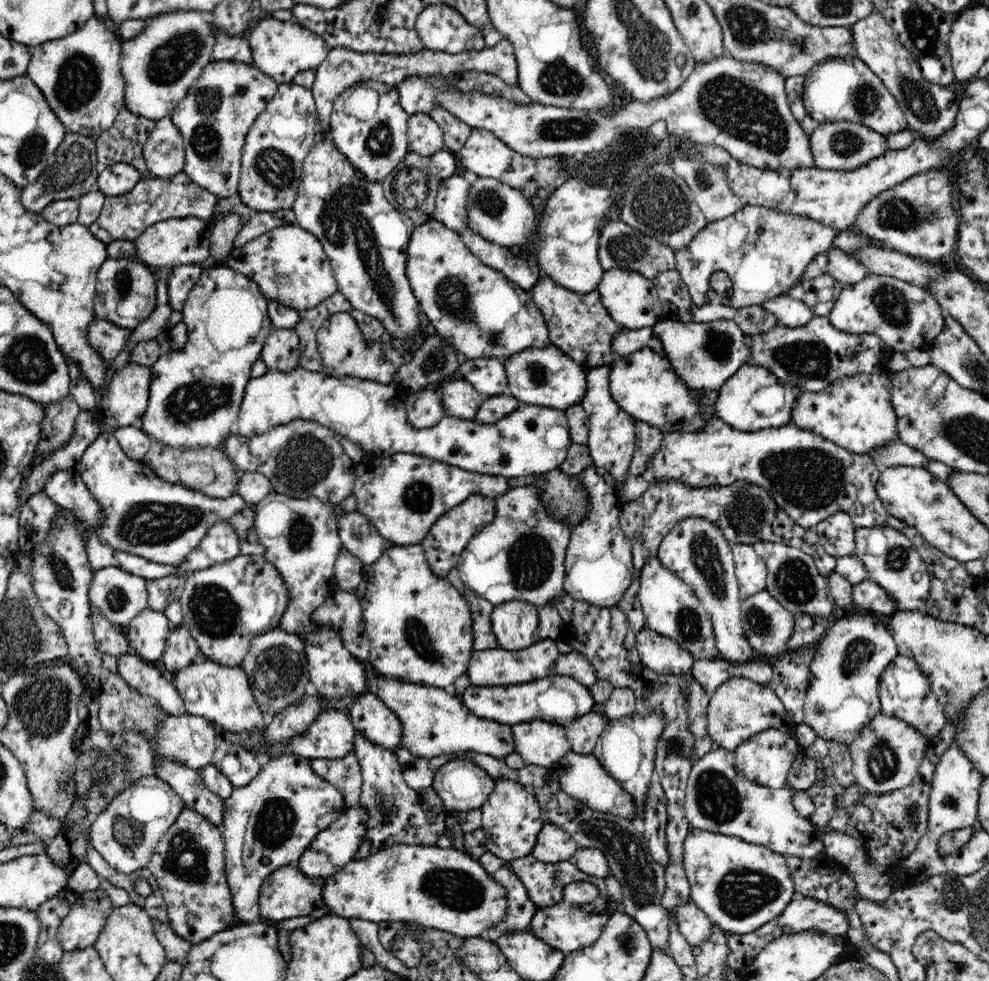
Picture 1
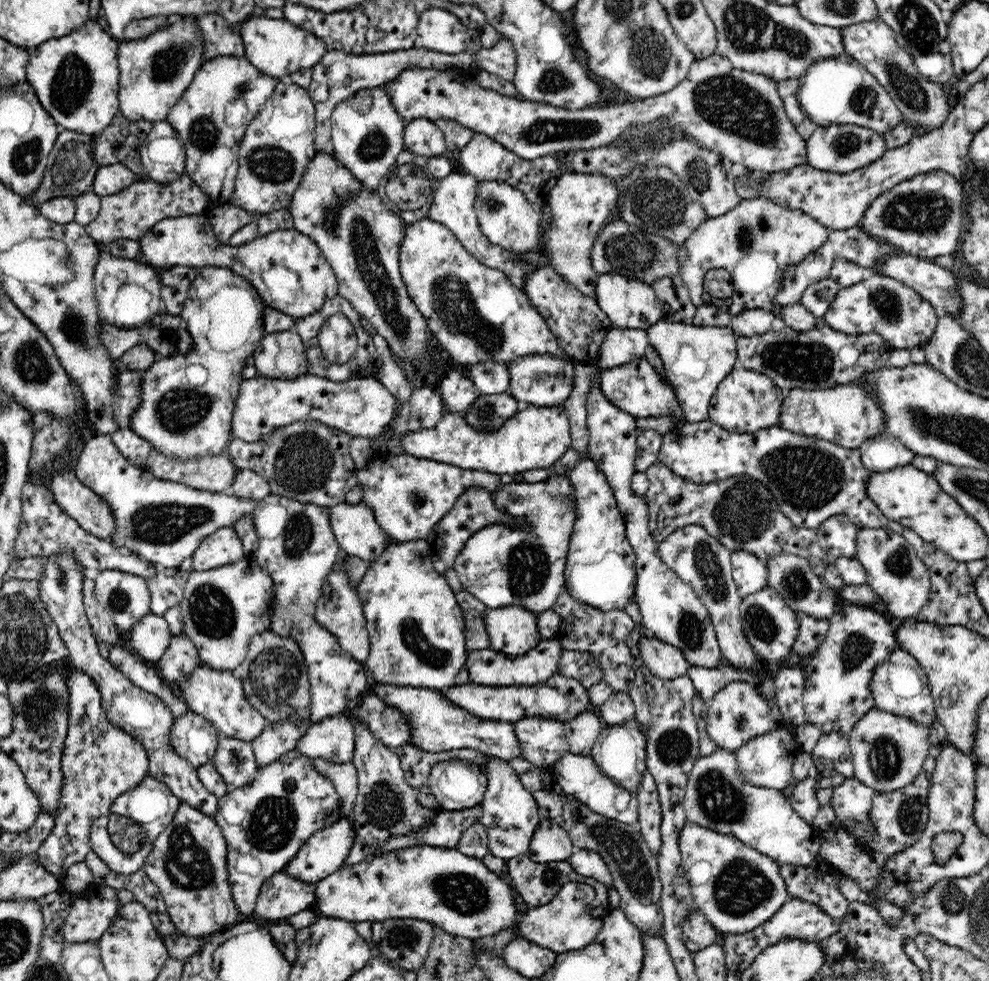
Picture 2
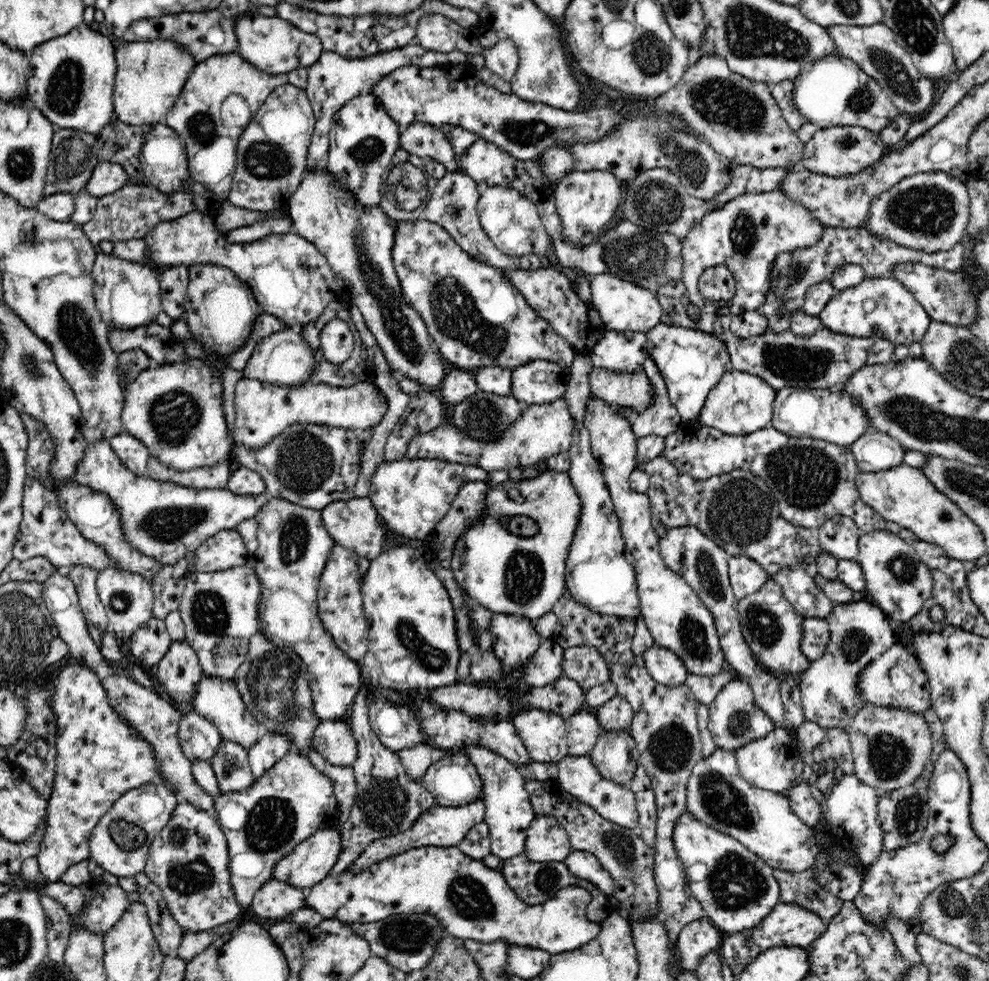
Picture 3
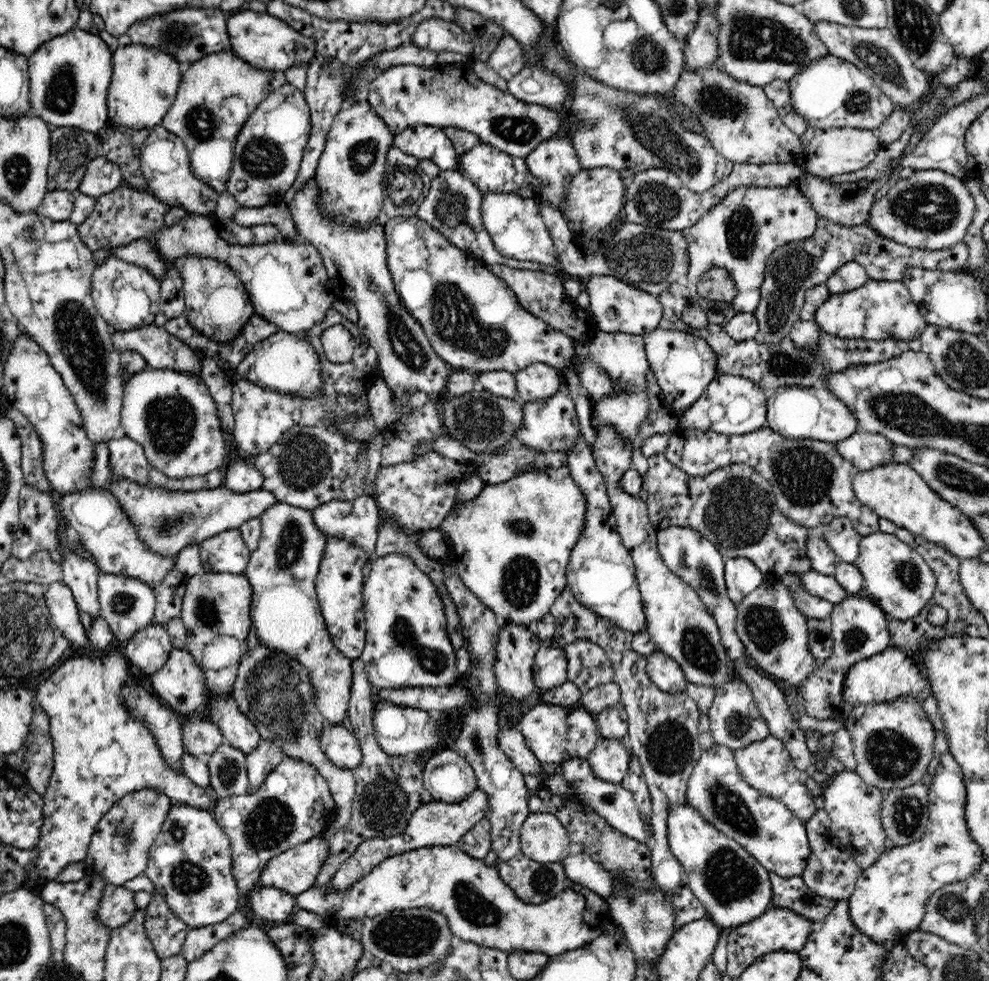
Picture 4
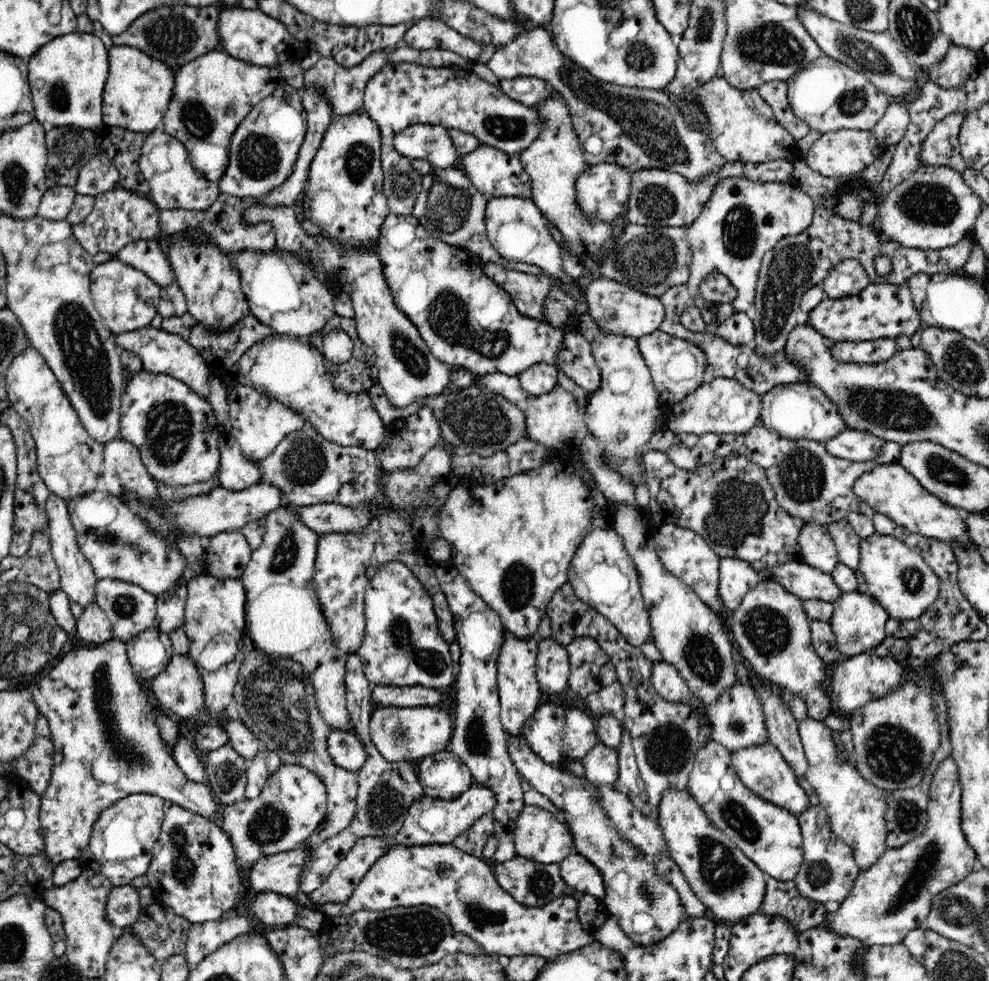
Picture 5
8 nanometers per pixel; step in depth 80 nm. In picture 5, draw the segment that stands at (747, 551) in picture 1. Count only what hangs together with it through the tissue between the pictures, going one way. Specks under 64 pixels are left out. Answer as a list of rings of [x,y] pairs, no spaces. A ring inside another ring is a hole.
[[[720,558],[718,562],[718,599],[732,613],[742,602],[743,596],[760,581],[758,573],[738,558]]]

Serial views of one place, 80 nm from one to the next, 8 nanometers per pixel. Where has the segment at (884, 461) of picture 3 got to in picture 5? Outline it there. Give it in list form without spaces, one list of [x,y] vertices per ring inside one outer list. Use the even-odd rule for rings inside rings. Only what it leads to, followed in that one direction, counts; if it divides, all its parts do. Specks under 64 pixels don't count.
[[[856,429],[840,430],[834,438],[824,441],[826,451],[848,460],[874,460],[884,439]]]

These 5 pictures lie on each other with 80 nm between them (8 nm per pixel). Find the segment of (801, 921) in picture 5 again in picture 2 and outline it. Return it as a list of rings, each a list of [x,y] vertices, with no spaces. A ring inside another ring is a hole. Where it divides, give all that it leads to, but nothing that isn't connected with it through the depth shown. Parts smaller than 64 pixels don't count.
[[[818,855],[810,866],[784,865],[779,866],[778,871],[780,871],[780,876],[782,876],[784,883],[786,883],[788,899],[800,899],[816,905],[836,922],[844,918],[849,900],[846,900],[846,897],[838,891],[837,883],[842,878],[843,872],[837,867],[827,863]]]

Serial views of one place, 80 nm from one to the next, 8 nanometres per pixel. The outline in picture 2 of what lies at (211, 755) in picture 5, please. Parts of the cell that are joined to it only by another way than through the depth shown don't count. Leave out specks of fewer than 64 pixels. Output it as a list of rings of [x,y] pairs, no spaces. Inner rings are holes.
[[[220,737],[212,760],[229,790],[250,784],[259,771],[252,744],[234,738]]]

